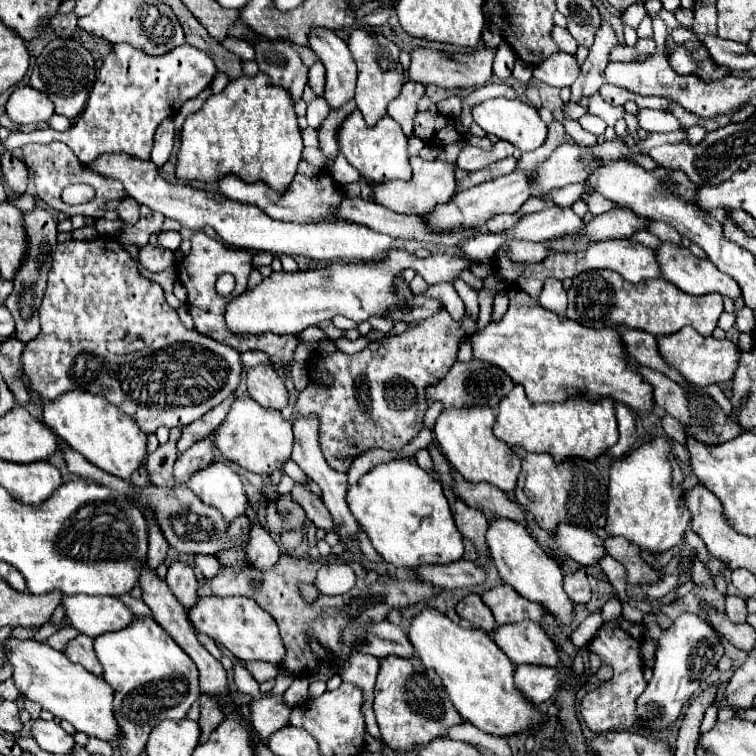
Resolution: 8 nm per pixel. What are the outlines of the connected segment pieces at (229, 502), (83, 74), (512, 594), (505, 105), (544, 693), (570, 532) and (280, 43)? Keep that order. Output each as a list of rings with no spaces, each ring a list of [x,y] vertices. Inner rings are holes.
[[[223,462],[195,472],[189,480],[189,488],[199,496],[201,502],[217,508],[227,524],[233,524],[239,516],[247,514],[249,500],[241,478]]]
[[[55,38],[37,56],[29,84],[49,96],[49,100],[55,104],[55,114],[61,114],[73,120],[81,114],[85,100],[89,98],[89,88],[93,88],[93,80],[95,80],[93,56],[71,38],[67,40]]]
[[[501,584],[491,590],[485,590],[481,594],[481,600],[491,608],[497,624],[507,622],[523,622],[531,620],[537,624],[543,624],[543,618],[547,616],[547,610],[539,602],[531,602],[515,592],[513,586]]]
[[[507,98],[485,100],[485,102],[471,108],[471,116],[473,116],[473,122],[479,124],[485,132],[495,134],[501,140],[515,144],[517,148],[521,148],[521,152],[539,148],[547,138],[547,126],[541,122],[537,108],[533,108],[525,102],[519,102],[519,100],[507,100]]]
[[[533,664],[515,666],[515,686],[533,704],[547,702],[553,696],[557,684],[559,684],[559,668]]]
[[[557,524],[551,534],[551,542],[553,548],[559,548],[565,556],[583,566],[597,564],[597,560],[605,554],[603,542],[593,532],[569,524]]]
[[[255,38],[249,44],[257,52],[255,62],[259,64],[259,70],[267,74],[275,86],[287,88],[291,92],[293,102],[297,102],[307,84],[307,66],[303,66],[293,46],[285,40],[265,38]]]

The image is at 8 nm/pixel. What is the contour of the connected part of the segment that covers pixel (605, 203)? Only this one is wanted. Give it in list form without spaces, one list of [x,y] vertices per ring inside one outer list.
[[[591,190],[591,194],[589,194],[589,198],[587,198],[587,204],[589,204],[589,210],[591,210],[591,214],[603,214],[603,212],[607,212],[607,210],[611,210],[615,204],[611,202],[611,200],[607,200],[607,198],[603,198],[601,194],[597,194],[595,190]]]

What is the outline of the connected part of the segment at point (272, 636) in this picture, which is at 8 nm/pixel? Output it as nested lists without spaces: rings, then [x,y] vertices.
[[[199,596],[195,606],[189,608],[189,620],[191,624],[211,636],[213,640],[217,640],[219,644],[223,644],[231,654],[235,654],[239,660],[243,662],[271,662],[271,664],[279,664],[281,658],[285,656],[285,648],[283,642],[279,638],[279,628],[275,624],[275,620],[257,606],[255,600],[251,598],[243,598],[243,596],[227,596],[227,598],[219,598],[219,596]]]

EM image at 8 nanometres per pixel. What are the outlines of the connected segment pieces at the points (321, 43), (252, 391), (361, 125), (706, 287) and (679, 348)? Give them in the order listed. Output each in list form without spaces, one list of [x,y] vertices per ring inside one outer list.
[[[313,28],[313,32],[309,32],[309,48],[327,70],[323,98],[331,108],[343,106],[353,98],[357,82],[357,68],[347,44],[329,28]]]
[[[259,364],[247,370],[247,390],[249,396],[263,408],[281,410],[287,406],[287,390],[283,378],[275,372],[273,366]]]
[[[355,110],[339,126],[337,144],[339,144],[339,152],[347,158],[347,162],[355,166],[359,174],[365,176],[369,182],[389,182],[389,180],[411,178],[411,166],[407,156],[407,136],[391,116],[383,116],[375,126],[367,126],[361,112]]]
[[[663,242],[659,248],[655,248],[655,258],[659,262],[661,276],[665,280],[673,282],[677,288],[681,288],[683,292],[687,292],[691,296],[703,296],[703,294],[709,294],[709,292],[719,292],[723,296],[737,300],[739,294],[741,294],[739,284],[729,274],[721,272],[715,264],[709,264],[709,260],[701,260],[701,258],[693,256],[691,250],[675,246],[673,242]]]
[[[683,328],[675,334],[667,334],[657,338],[657,348],[661,352],[661,358],[671,366],[677,368],[677,372],[681,372],[685,376],[685,380],[689,380],[691,384],[697,386],[709,386],[709,384],[723,384],[727,382],[737,368],[737,360],[739,360],[739,348],[731,342],[731,340],[717,340],[713,336],[705,338],[701,334],[697,334],[693,328]]]

